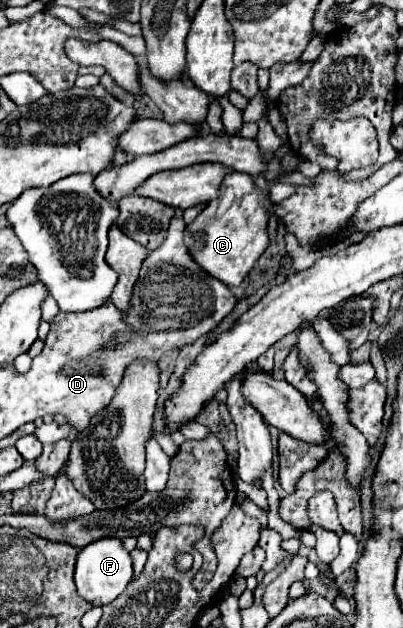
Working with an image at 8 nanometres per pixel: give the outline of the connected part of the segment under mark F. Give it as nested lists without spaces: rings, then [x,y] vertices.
[[[102,538],[98,542],[92,542],[90,546],[82,548],[82,552],[78,552],[74,580],[76,580],[76,590],[84,600],[92,602],[94,606],[104,606],[110,600],[116,600],[130,584],[132,580],[130,554],[122,548],[122,542],[118,538]]]

